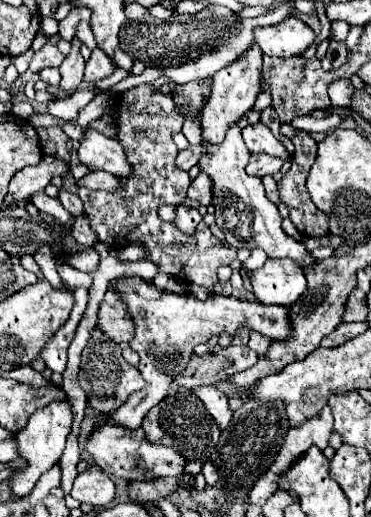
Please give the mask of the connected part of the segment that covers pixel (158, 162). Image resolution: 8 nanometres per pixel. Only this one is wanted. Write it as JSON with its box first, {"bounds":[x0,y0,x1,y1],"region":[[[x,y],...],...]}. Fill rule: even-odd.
{"bounds":[77,86,236,296],"region":[[[134,86],[126,90],[116,106],[120,108],[120,116],[116,120],[118,140],[126,150],[128,162],[134,166],[134,174],[130,178],[122,178],[122,188],[116,192],[78,188],[77,195],[84,202],[84,214],[88,216],[90,228],[96,232],[98,242],[108,248],[128,248],[130,244],[140,244],[146,250],[144,260],[154,262],[158,272],[186,284],[204,286],[208,294],[214,296],[212,286],[218,282],[216,270],[222,264],[236,260],[236,250],[224,246],[204,222],[198,225],[194,234],[187,235],[182,234],[174,224],[158,218],[158,206],[184,202],[190,186],[188,172],[174,164],[178,148],[172,142],[172,134],[182,128],[184,116],[176,112],[170,94],[160,94],[150,86]],[[136,128],[142,128],[142,132],[136,134]]]}

